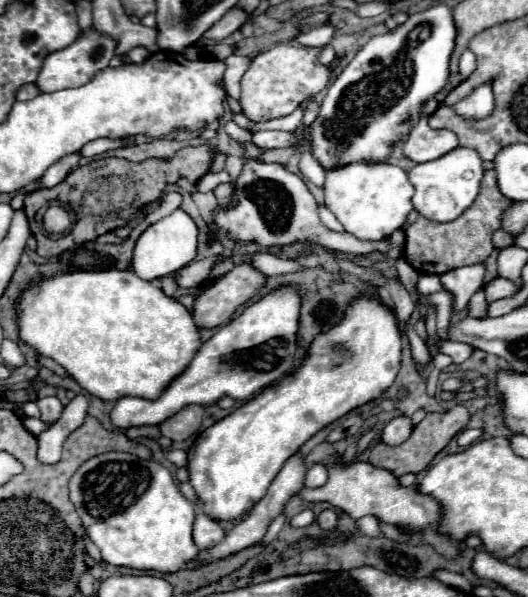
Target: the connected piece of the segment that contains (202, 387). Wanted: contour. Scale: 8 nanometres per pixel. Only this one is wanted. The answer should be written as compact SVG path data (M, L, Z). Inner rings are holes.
M292 288L272 292L252 306L246 306L242 314L220 326L218 332L196 350L188 368L164 388L160 398L146 400L124 396L116 400L116 406L110 414L112 424L124 430L132 426L158 426L184 406L198 404L208 408L224 396L248 400L262 388L284 378L294 368L298 310L300 298Z

